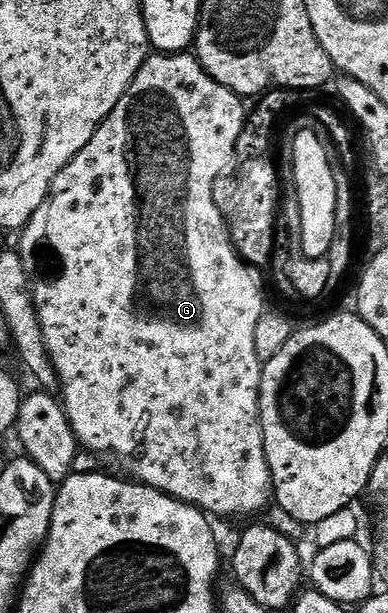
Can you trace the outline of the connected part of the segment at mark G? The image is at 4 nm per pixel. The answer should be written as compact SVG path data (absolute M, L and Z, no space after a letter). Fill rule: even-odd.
M148 55L147 61L144 62L139 73L133 78L133 82L127 88L127 93L121 98L121 102L117 102L115 109L103 119L103 123L100 124L99 129L93 134L89 146L85 146L85 150L78 152L65 166L65 170L61 170L61 174L57 174L57 178L51 187L51 193L47 195L45 202L41 202L41 206L37 206L37 214L33 214L33 218L29 218L27 225L18 233L19 245L17 245L19 257L21 262L25 264L25 270L30 280L31 295L35 298L37 318L41 322L41 334L45 334L45 346L49 350L51 361L57 370L57 378L59 379L59 387L61 389L61 403L65 414L69 418L69 422L73 426L73 434L78 438L80 445L86 451L88 448L91 452L112 452L115 456L136 455L131 460L132 474L130 473L130 475L138 483L145 484L149 488L156 488L157 491L164 492L166 496L171 496L175 500L192 504L193 507L201 509L202 512L206 512L212 517L255 516L267 503L270 505L273 500L271 471L269 470L269 462L265 458L265 438L263 437L263 427L259 421L259 387L261 386L263 364L257 358L257 345L253 342L254 334L257 331L257 322L261 322L265 311L265 305L263 305L263 284L259 281L258 274L251 269L254 267L236 252L235 245L231 243L231 236L227 232L227 223L224 222L223 215L219 209L217 187L215 188L219 175L227 167L230 169L236 163L241 130L245 123L245 107L243 108L243 104L244 101L236 92L229 91L225 86L221 86L221 82L214 80L199 65L199 61L195 59L194 55Z

